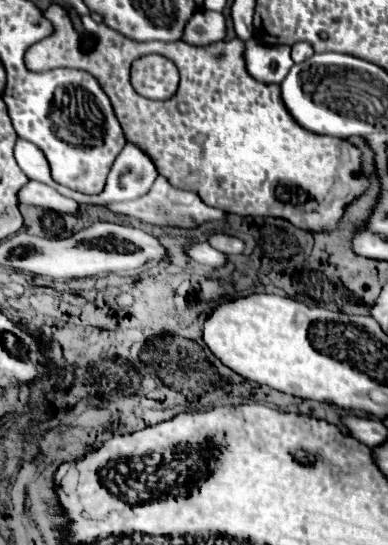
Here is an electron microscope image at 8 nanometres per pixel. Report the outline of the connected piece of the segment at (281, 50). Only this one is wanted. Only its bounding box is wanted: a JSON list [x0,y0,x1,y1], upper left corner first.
[246,39,292,83]

